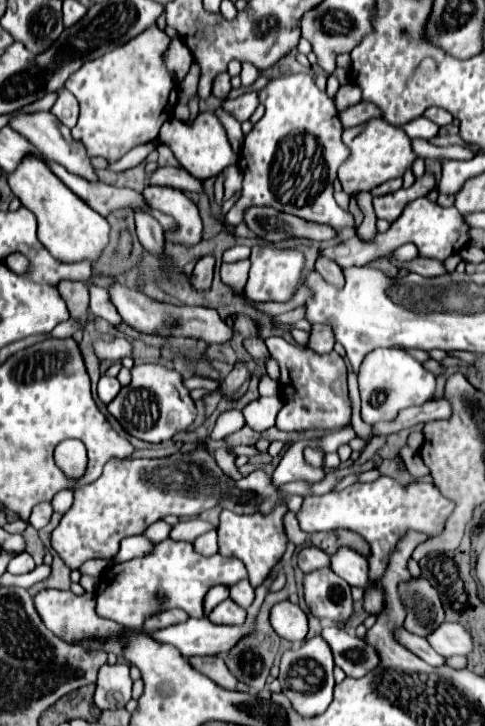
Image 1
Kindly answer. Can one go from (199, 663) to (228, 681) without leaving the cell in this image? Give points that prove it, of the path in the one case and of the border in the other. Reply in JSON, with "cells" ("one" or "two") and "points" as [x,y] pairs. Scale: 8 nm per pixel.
{"cells":"one","points":[[213,671]]}

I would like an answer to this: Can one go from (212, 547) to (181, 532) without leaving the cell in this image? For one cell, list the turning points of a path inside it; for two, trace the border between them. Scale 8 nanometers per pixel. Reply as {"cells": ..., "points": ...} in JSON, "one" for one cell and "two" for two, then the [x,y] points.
{"cells":"two","points":[[192,542],[194,542],[198,537],[200,537],[200,535],[204,535],[204,533],[208,533],[208,531],[213,531],[215,529]]}

